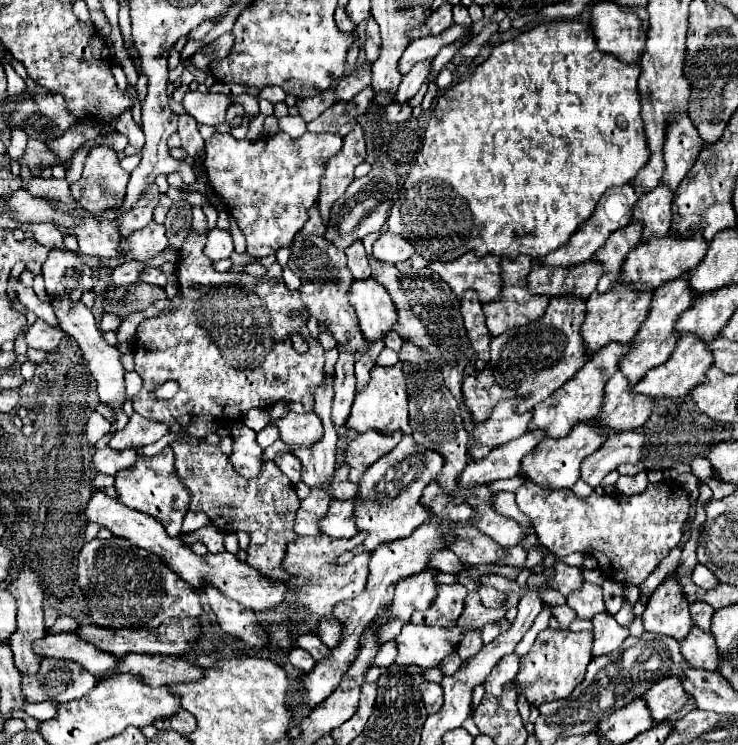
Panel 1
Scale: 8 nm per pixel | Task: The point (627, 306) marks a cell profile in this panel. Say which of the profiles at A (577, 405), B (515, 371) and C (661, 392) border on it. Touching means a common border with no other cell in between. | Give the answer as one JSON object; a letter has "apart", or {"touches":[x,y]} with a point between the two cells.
{"A":{"touches":[607,344]},"B":{"touches":[582,326]},"C":"apart"}

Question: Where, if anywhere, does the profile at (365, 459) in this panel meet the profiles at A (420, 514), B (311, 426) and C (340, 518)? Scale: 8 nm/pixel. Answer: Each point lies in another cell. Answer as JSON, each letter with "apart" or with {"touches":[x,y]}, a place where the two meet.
{"A":{"touches":[380,457]},"B":"apart","C":"apart"}

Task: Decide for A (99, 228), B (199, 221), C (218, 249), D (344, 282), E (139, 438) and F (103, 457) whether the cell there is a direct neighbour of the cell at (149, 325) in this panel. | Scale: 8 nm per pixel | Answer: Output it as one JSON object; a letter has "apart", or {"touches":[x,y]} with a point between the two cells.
{"A":"apart","B":{"touches":[197,233]},"C":{"touches":[203,249]},"D":{"touches":[300,298]},"E":{"touches":[151,419]},"F":"apart"}

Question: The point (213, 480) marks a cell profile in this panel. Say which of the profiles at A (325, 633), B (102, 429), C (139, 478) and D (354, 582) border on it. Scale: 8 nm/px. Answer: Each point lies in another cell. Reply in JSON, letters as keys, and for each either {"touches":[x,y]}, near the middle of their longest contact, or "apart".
{"A":"apart","B":"apart","C":{"touches":[179,477]},"D":{"touches":[284,556]}}

